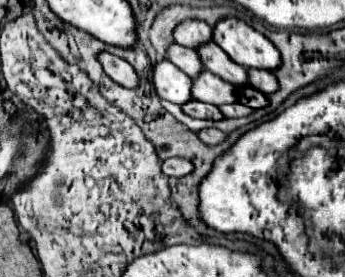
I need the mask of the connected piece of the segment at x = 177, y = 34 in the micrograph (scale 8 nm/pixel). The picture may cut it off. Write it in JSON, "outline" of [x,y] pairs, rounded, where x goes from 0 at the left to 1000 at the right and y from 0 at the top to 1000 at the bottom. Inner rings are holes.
{"outline":[[[539,69],[539,76],[528,76],[504,97],[499,126],[504,126],[510,155],[568,177],[568,162],[580,162],[591,148],[609,148],[609,90],[591,83],[591,76]]]}

